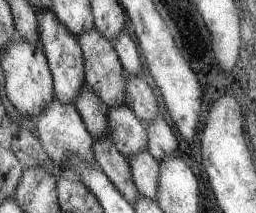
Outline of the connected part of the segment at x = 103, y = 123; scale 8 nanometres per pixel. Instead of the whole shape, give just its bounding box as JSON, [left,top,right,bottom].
[75,83,109,139]

